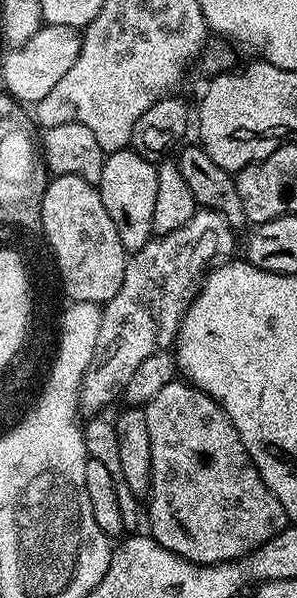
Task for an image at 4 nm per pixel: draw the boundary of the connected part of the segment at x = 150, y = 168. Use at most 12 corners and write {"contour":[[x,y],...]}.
{"contour":[[109,152],[96,184],[127,253],[155,234],[157,166]]}

